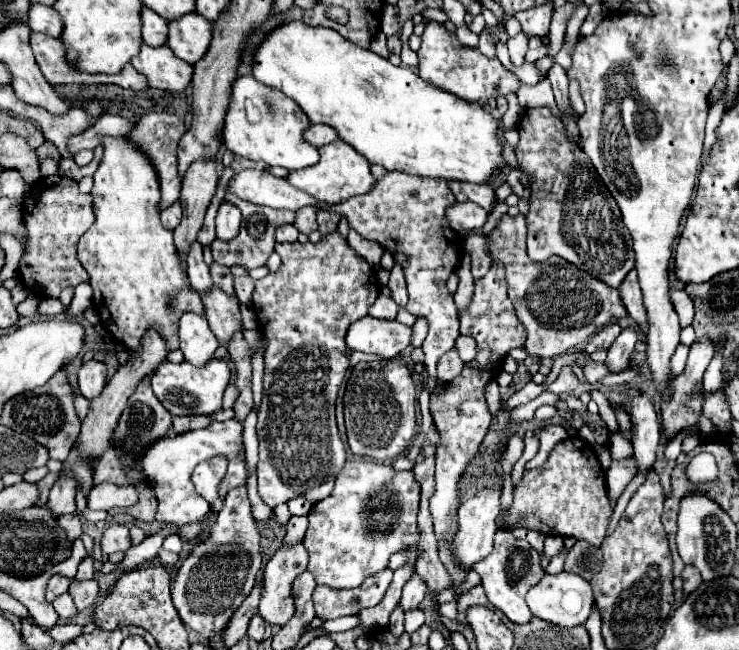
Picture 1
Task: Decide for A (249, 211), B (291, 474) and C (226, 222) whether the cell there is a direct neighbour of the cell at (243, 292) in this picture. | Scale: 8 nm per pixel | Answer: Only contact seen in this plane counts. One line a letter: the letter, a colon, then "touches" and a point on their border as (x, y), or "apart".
A: touches (240, 266)
B: touches (252, 294)
C: apart

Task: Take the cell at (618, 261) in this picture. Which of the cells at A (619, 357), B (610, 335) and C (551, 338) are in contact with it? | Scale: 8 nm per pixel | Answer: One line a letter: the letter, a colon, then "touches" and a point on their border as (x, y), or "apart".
A: apart
B: apart
C: touches (563, 259)

